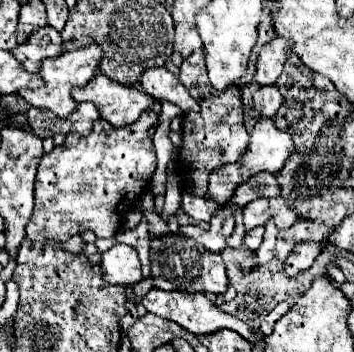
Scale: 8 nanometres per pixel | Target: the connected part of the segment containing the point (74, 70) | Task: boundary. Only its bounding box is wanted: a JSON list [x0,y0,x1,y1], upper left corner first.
[20,43,102,117]

